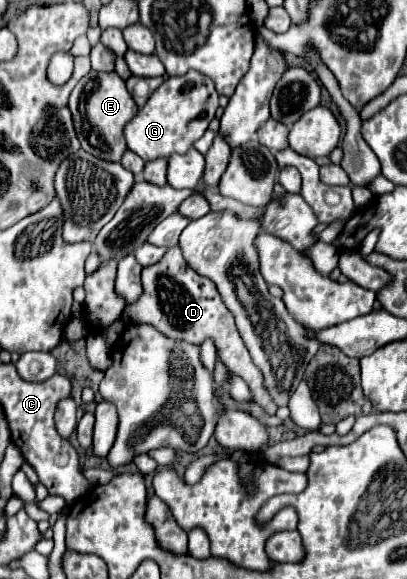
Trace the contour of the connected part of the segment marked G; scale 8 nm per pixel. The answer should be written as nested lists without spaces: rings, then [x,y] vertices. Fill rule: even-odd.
[[[188,72],[184,76],[166,78],[164,84],[148,98],[146,106],[126,124],[124,138],[128,148],[144,162],[168,158],[172,154],[186,154],[192,144],[208,130],[218,108],[218,92],[208,76]]]

